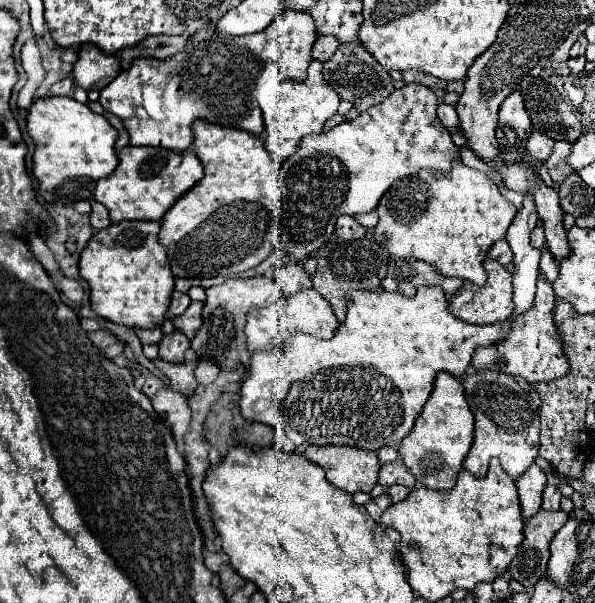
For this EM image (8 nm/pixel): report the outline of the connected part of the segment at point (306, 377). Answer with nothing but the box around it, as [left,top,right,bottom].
[239,196,541,452]

